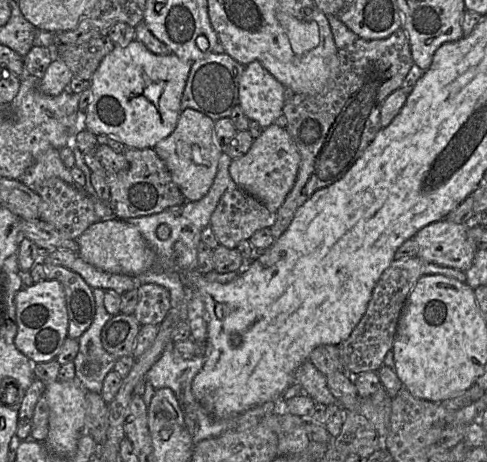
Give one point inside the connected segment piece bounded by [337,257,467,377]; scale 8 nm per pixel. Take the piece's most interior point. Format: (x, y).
(365, 350)

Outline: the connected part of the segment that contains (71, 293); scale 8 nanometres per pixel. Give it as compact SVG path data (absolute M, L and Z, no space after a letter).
M43 262L46 271L46 279L57 280L63 286L66 298L68 314L68 337L77 339L90 327L95 315L95 299L92 288L78 273L63 266Z

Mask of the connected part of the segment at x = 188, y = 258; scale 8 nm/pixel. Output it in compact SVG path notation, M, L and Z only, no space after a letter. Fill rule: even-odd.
M222 152L216 176L208 193L198 201L186 201L180 216L174 216L167 208L157 214L123 219L140 231L147 244L155 253L155 262L152 268L134 276L137 285L154 283L163 286L170 293L170 305L172 308L177 307L186 298L186 293L188 293L181 282L179 272L198 269L197 254L198 244L201 241L201 232L206 226L210 225L212 213L224 192L237 187L229 172L231 161L231 157L227 153ZM161 224L167 224L170 227L170 235L164 240L157 237L157 228Z

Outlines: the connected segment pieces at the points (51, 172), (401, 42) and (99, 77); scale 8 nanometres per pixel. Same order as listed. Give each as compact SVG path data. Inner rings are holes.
M55 148L47 150L37 159L24 172L20 181L37 193L43 181L51 177L60 178L64 182L77 187L71 176L70 169L63 164L60 158L60 150Z
M399 28L390 36L383 39L366 40L359 37L357 38L357 40L355 40L348 46L338 49L337 55L339 59L338 73L335 79L331 81L331 83L324 89L324 91L316 95L295 94L293 99L285 103L285 105L283 106L283 115L285 115L287 119L286 129L292 137L293 141L295 142L299 151L300 166L292 190L289 192L285 201L276 212L276 221L271 227L271 233L274 239L279 238L283 234L283 232L288 228L288 226L292 222L297 209L301 207L313 195L314 192L321 188L327 187L341 179L347 173L347 171L354 165L354 163L359 159L366 147L374 139L378 131L382 128L380 125L380 109L382 103L393 91L401 87L403 80L408 74L411 66L414 64L411 55L408 36L403 28Z
M135 39L125 47L115 45L89 81L91 102L81 117L81 126L95 135L115 137L127 148L154 148L177 126L190 69L190 62L173 53L154 54Z

